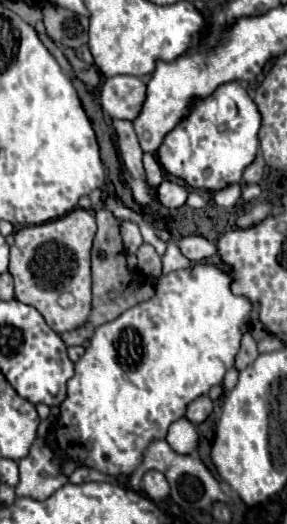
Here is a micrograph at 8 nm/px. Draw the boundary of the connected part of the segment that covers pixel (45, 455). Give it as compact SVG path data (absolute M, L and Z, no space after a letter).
M36 439L30 453L18 461L20 465L20 483L16 485L18 497L32 497L38 501L48 499L58 491L68 479L60 473L52 459L52 451L42 439Z

